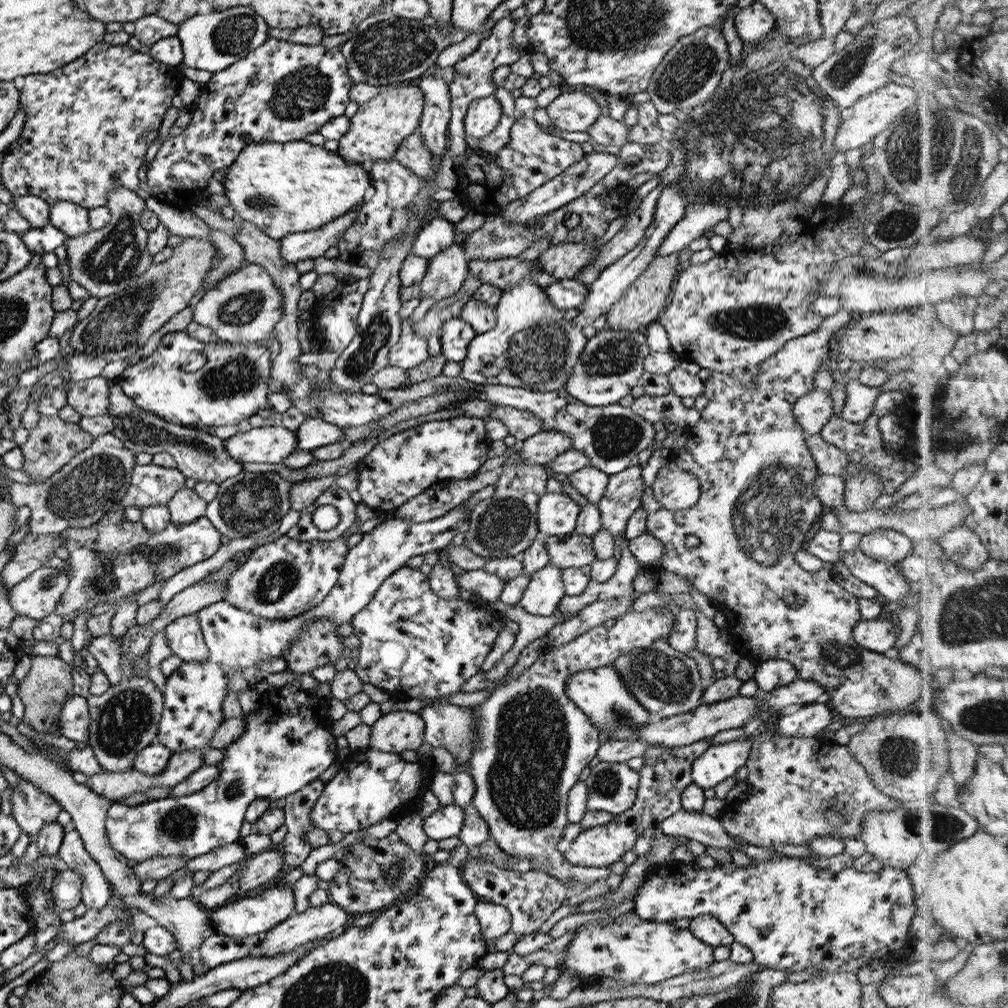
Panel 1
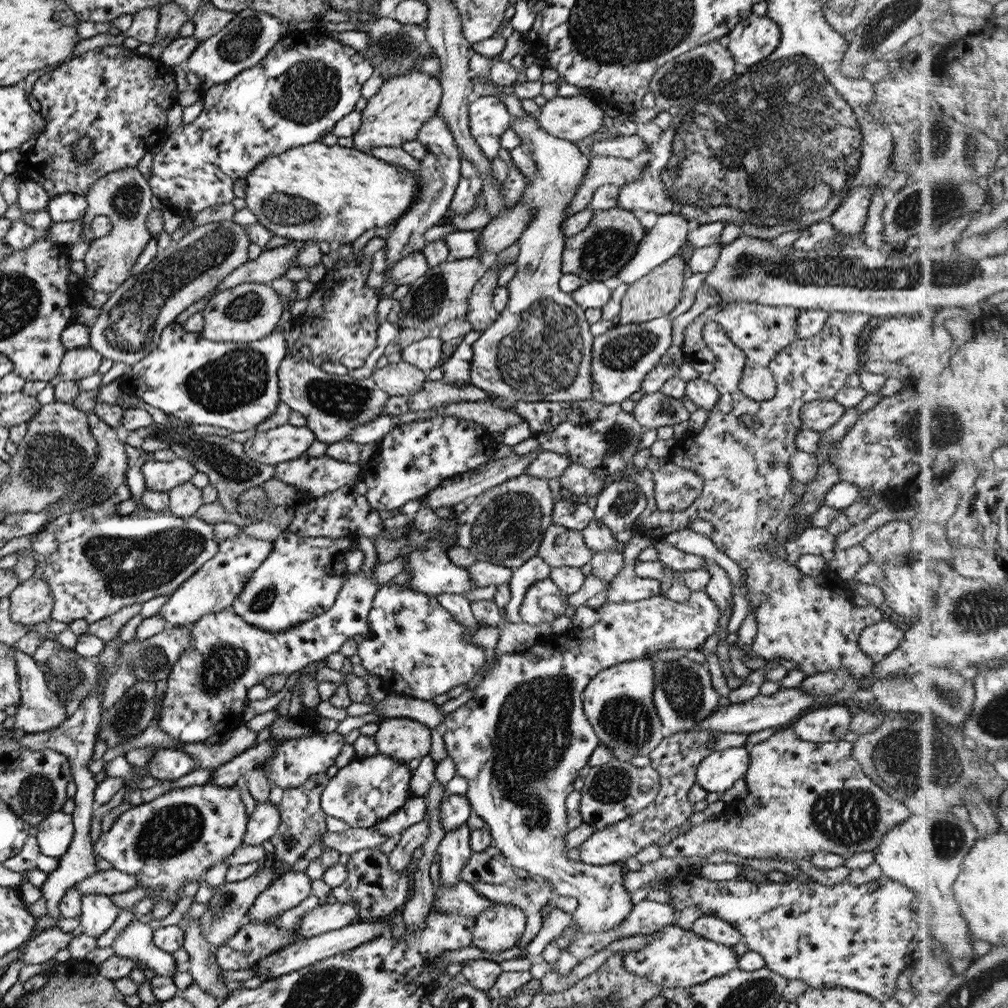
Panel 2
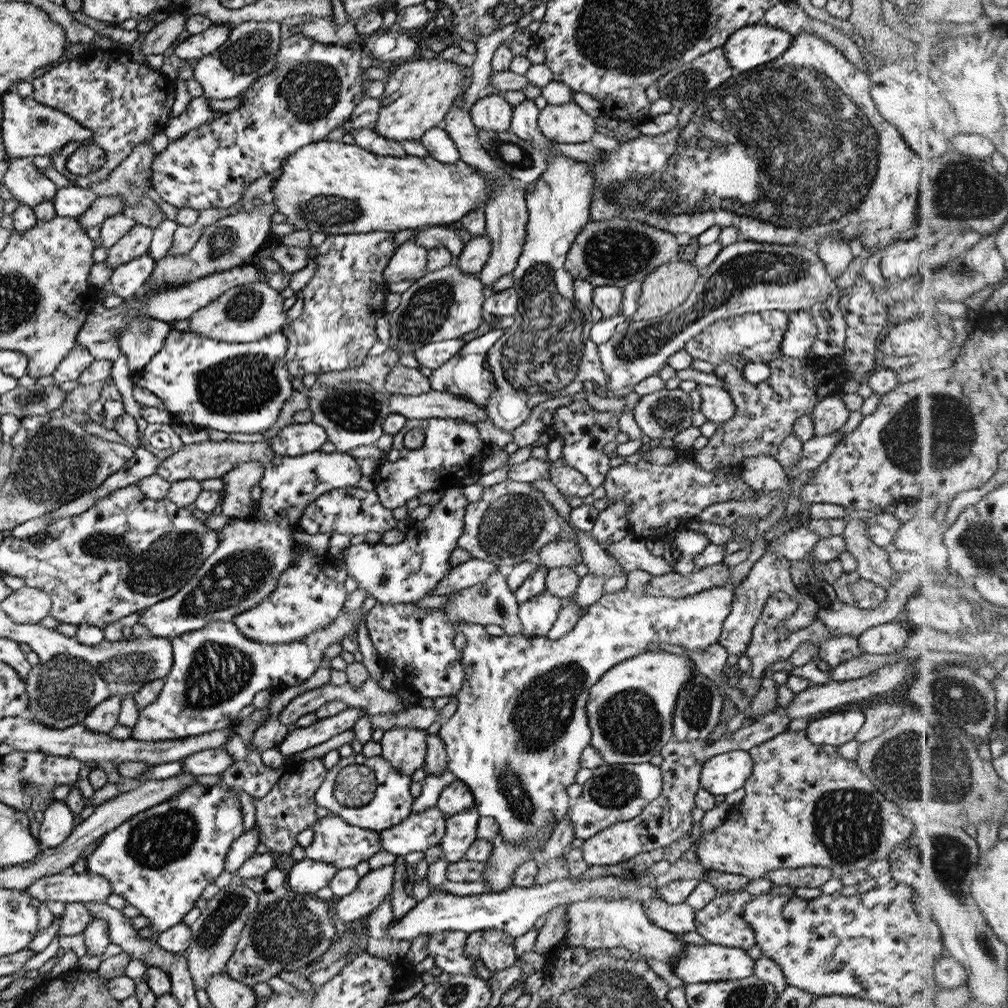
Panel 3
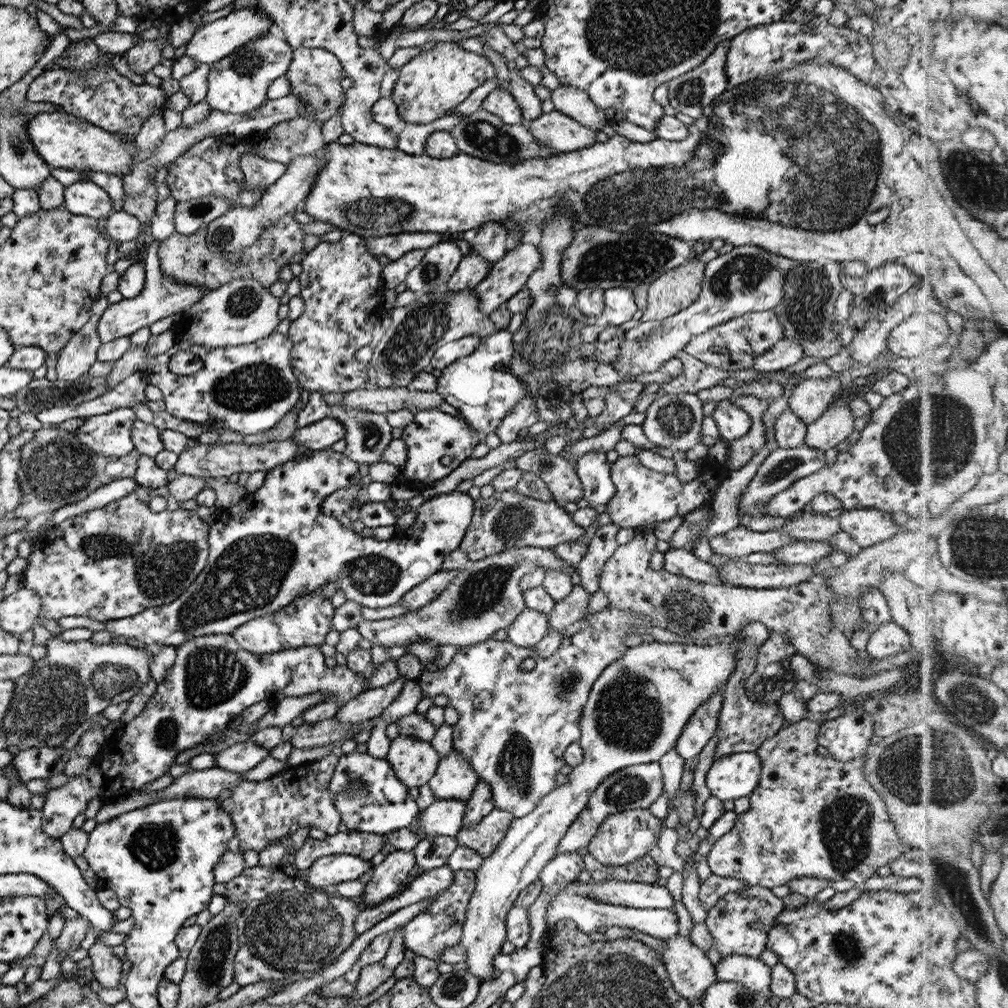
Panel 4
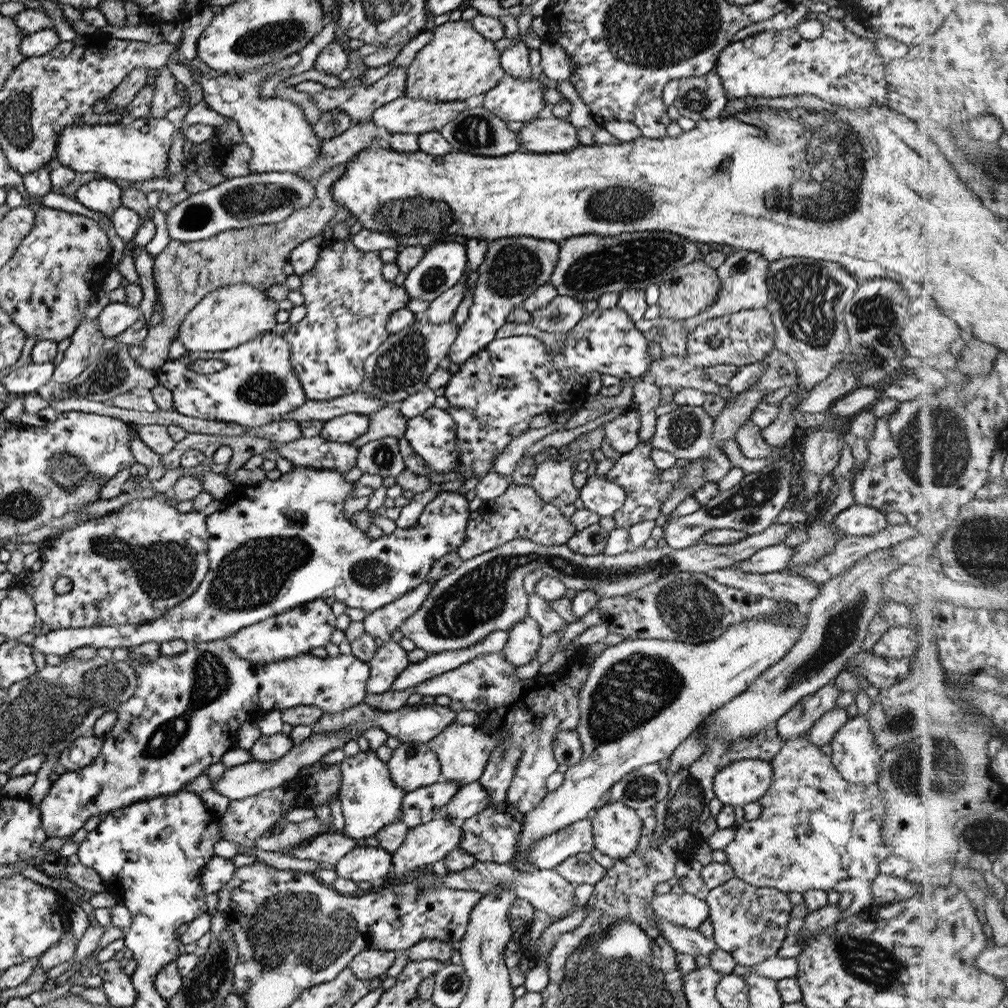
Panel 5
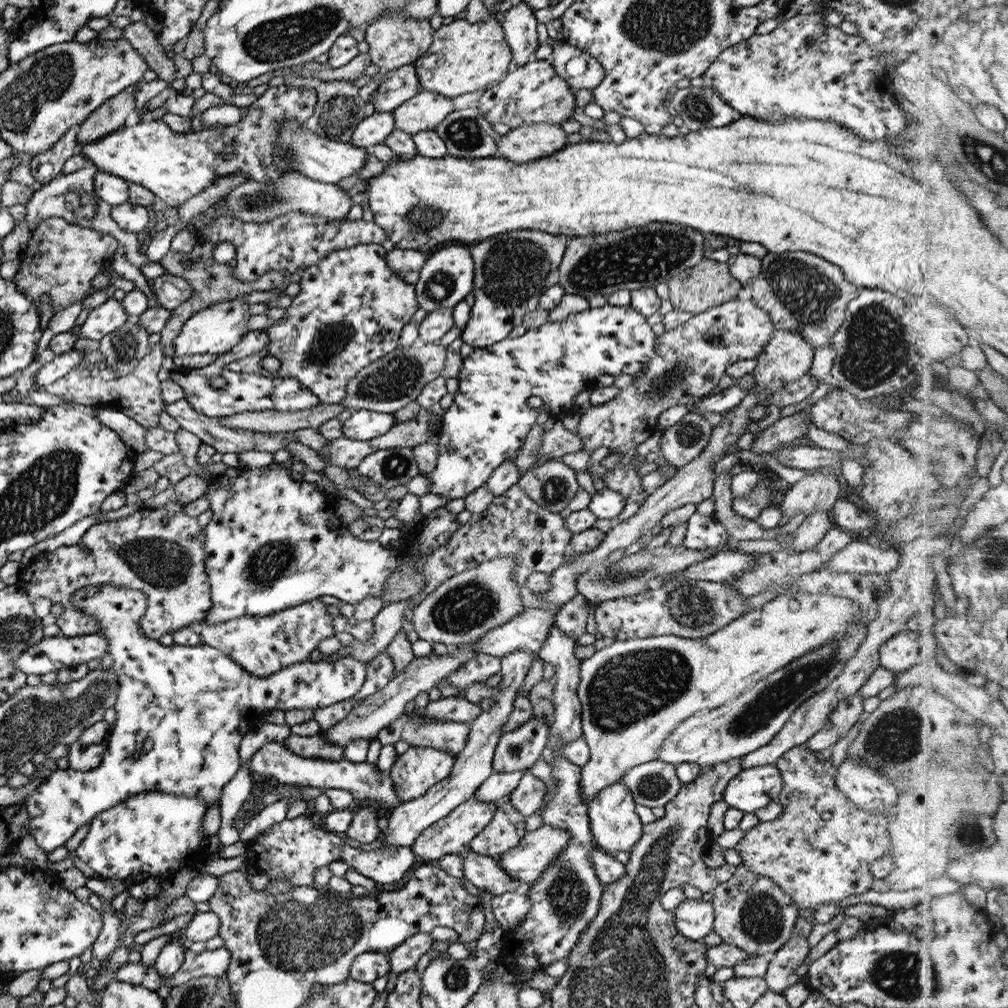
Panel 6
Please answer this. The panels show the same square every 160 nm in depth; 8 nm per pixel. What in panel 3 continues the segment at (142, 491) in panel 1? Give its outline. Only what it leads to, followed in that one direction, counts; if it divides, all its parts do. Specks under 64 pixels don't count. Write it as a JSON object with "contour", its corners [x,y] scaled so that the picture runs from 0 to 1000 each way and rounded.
{"contour":[[[223,436],[218,438],[208,437],[199,438],[198,439],[190,439],[181,441],[181,443],[170,452],[163,454],[154,465],[154,471],[162,474],[166,479],[174,479],[177,477],[190,475],[193,477],[201,477],[205,474],[213,476],[219,474],[223,468],[227,468],[233,460],[243,457],[257,457],[263,460],[271,454],[272,450],[266,443],[266,438],[259,438],[235,438]]]}

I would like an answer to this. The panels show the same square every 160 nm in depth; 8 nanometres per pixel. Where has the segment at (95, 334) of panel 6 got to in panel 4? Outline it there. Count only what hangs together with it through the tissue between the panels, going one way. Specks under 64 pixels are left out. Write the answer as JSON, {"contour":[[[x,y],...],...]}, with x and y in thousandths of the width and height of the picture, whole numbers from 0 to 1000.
{"contour":[[[152,238],[144,245],[144,257],[140,260],[143,266],[143,284],[138,292],[127,297],[120,297],[112,302],[108,301],[98,313],[94,320],[94,327],[100,342],[110,339],[114,335],[130,333],[138,325],[150,323],[152,319],[156,319],[160,315],[184,310],[202,293],[203,290],[199,285],[174,280],[172,276],[168,276],[160,270],[155,251],[159,240],[160,238]]]}

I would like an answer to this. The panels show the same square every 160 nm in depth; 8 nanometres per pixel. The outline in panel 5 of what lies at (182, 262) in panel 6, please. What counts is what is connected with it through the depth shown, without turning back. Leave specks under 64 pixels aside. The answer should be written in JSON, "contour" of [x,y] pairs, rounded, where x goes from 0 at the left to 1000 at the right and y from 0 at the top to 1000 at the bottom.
{"contour":[[[342,162],[334,163],[319,173],[312,182],[312,197],[303,206],[286,212],[280,219],[222,228],[193,240],[170,237],[164,246],[158,248],[156,254],[152,255],[151,276],[161,318],[148,323],[139,339],[141,349],[133,356],[137,364],[153,369],[167,357],[168,340],[176,333],[179,319],[206,290],[229,282],[249,282],[258,289],[282,282],[284,274],[281,272],[281,262],[286,260],[288,250],[306,236],[318,232],[320,224],[332,214],[334,202],[328,196],[327,185],[338,175]]]}

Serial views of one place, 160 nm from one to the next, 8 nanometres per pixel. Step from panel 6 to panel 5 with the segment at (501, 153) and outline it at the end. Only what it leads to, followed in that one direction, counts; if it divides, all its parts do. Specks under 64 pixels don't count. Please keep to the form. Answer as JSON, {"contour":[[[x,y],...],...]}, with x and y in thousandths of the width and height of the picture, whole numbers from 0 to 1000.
{"contour":[[[541,113],[523,121],[513,131],[514,147],[530,153],[564,151],[575,143],[572,130],[563,118]]]}

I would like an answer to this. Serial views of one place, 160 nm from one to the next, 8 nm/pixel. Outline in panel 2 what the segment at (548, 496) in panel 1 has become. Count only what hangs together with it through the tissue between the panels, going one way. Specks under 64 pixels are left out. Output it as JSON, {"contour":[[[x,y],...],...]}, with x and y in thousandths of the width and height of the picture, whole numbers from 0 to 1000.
{"contour":[[[551,496],[549,504],[547,504],[547,520],[563,526],[574,528],[579,526],[588,512],[586,504],[572,498]]]}

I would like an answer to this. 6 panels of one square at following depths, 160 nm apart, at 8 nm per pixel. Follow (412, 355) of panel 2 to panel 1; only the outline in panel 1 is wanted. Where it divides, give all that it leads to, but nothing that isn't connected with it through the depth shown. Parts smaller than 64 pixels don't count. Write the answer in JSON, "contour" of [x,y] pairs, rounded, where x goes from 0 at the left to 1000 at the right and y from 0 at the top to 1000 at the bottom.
{"contour":[[[412,330],[395,333],[394,339],[384,350],[384,361],[400,367],[410,365],[425,355],[423,345],[423,334]]]}

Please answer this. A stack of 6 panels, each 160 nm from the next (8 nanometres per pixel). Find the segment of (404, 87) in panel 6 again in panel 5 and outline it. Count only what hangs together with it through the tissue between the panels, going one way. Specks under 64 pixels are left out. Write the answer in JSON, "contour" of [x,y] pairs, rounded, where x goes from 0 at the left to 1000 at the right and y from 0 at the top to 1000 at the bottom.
{"contour":[[[402,65],[388,66],[388,69],[376,77],[370,84],[355,84],[320,88],[308,93],[310,103],[316,111],[326,111],[330,107],[339,109],[347,115],[348,122],[367,117],[367,113],[391,97],[401,93]]]}

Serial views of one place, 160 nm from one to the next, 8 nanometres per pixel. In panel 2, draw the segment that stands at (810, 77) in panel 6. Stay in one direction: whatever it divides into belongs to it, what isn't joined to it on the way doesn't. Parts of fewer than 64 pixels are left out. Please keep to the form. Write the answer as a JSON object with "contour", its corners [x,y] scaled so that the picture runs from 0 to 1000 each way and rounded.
{"contour":[[[743,14],[729,24],[718,44],[727,62],[741,67],[763,57],[772,46],[774,31],[761,16]]]}

